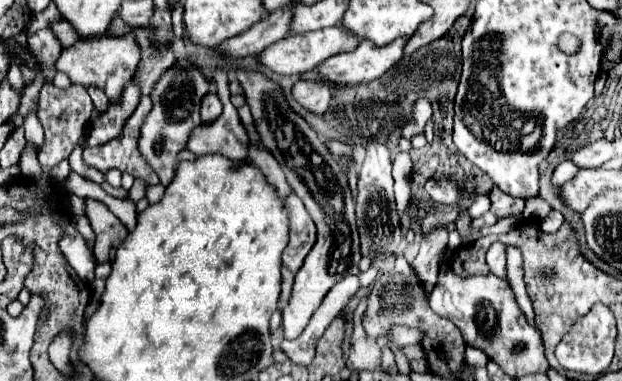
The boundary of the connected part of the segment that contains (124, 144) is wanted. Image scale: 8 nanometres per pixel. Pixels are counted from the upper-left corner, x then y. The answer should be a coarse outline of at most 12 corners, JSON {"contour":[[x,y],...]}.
{"contour":[[143,96],[119,138],[85,148],[83,160],[107,172],[119,168],[147,184],[159,176],[139,152],[151,100]]}

